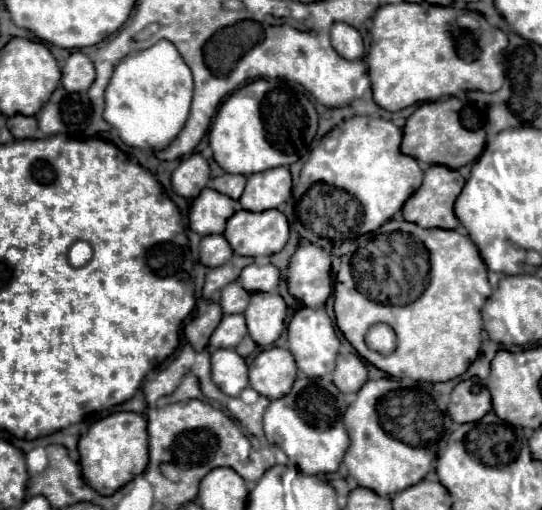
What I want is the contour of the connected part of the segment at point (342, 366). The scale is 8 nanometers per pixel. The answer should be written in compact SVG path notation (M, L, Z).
M349 353L337 357L333 383L337 383L337 389L341 393L357 393L365 381L367 381L367 367L359 355Z

